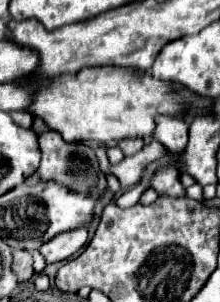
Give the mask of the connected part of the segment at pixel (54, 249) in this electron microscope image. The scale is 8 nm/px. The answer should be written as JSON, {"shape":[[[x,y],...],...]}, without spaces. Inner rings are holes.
{"shape":[[[79,227],[75,231],[67,231],[63,235],[57,235],[55,239],[47,241],[43,247],[39,247],[39,253],[43,255],[45,263],[59,263],[65,261],[69,257],[73,257],[75,253],[79,253],[83,249],[87,241],[87,227]]]}

